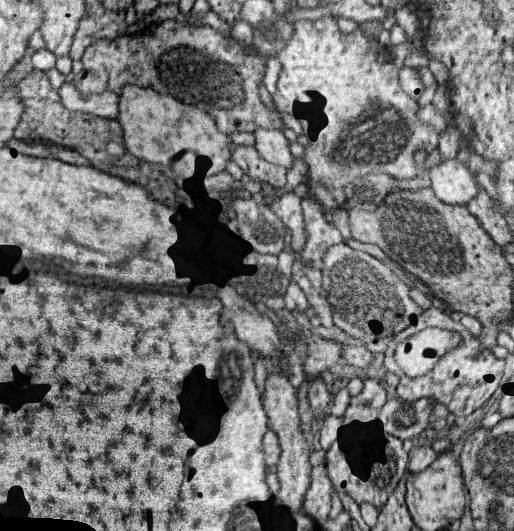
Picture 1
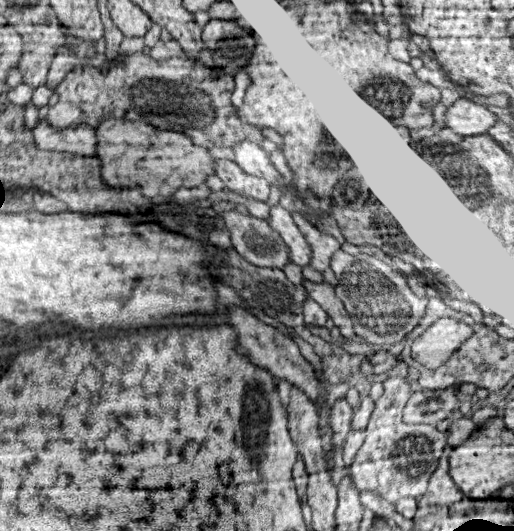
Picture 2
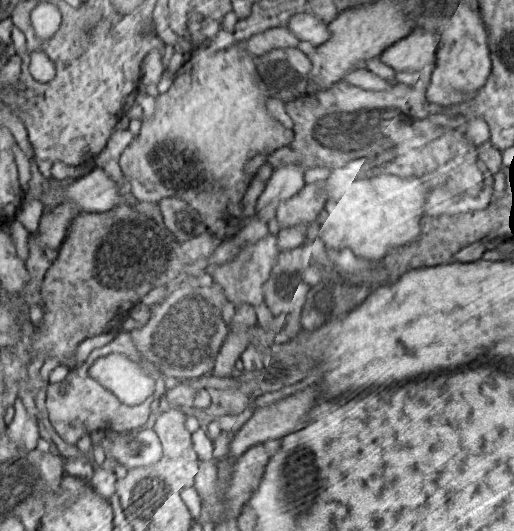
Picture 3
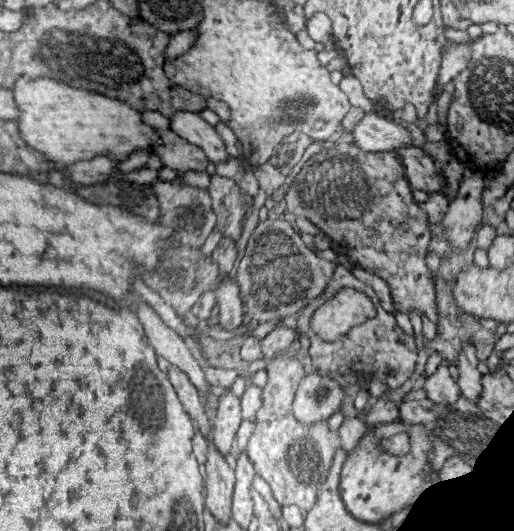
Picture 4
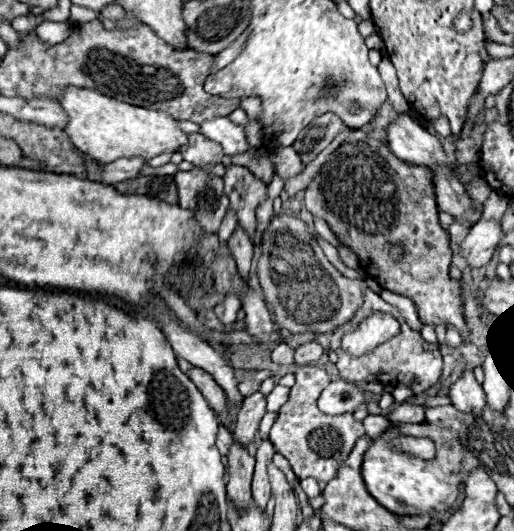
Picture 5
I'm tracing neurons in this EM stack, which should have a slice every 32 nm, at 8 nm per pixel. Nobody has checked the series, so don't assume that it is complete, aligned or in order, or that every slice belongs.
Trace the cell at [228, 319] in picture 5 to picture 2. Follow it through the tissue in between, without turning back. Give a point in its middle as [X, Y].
[314, 315]

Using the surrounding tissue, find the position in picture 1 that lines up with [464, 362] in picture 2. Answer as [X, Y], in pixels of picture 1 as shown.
[446, 377]

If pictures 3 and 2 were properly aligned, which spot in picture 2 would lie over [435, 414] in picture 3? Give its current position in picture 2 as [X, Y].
[113, 386]

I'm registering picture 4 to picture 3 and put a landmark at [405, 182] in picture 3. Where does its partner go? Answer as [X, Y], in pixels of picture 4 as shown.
[30, 82]

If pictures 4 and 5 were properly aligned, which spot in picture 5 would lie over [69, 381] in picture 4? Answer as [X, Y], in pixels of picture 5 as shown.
[81, 383]

